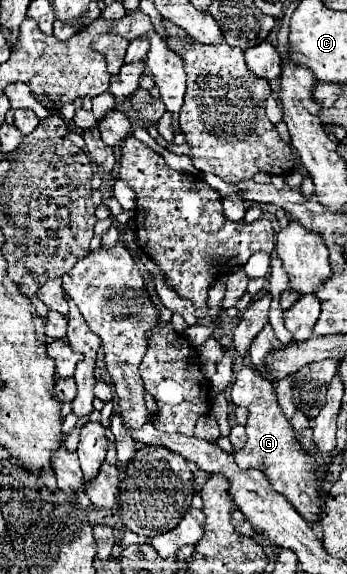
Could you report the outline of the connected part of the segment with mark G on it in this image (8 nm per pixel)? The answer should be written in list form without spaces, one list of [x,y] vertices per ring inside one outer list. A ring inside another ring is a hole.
[[[232,386],[230,398],[236,406],[246,406],[250,410],[248,424],[246,424],[248,440],[246,440],[244,448],[234,454],[236,464],[244,470],[246,468],[262,470],[268,476],[272,488],[276,492],[280,492],[282,496],[286,496],[286,500],[298,512],[302,512],[302,516],[308,522],[318,520],[316,514],[320,510],[320,488],[318,488],[316,470],[320,464],[302,450],[300,442],[296,440],[296,436],[290,428],[290,422],[278,408],[274,388],[234,388]]]

